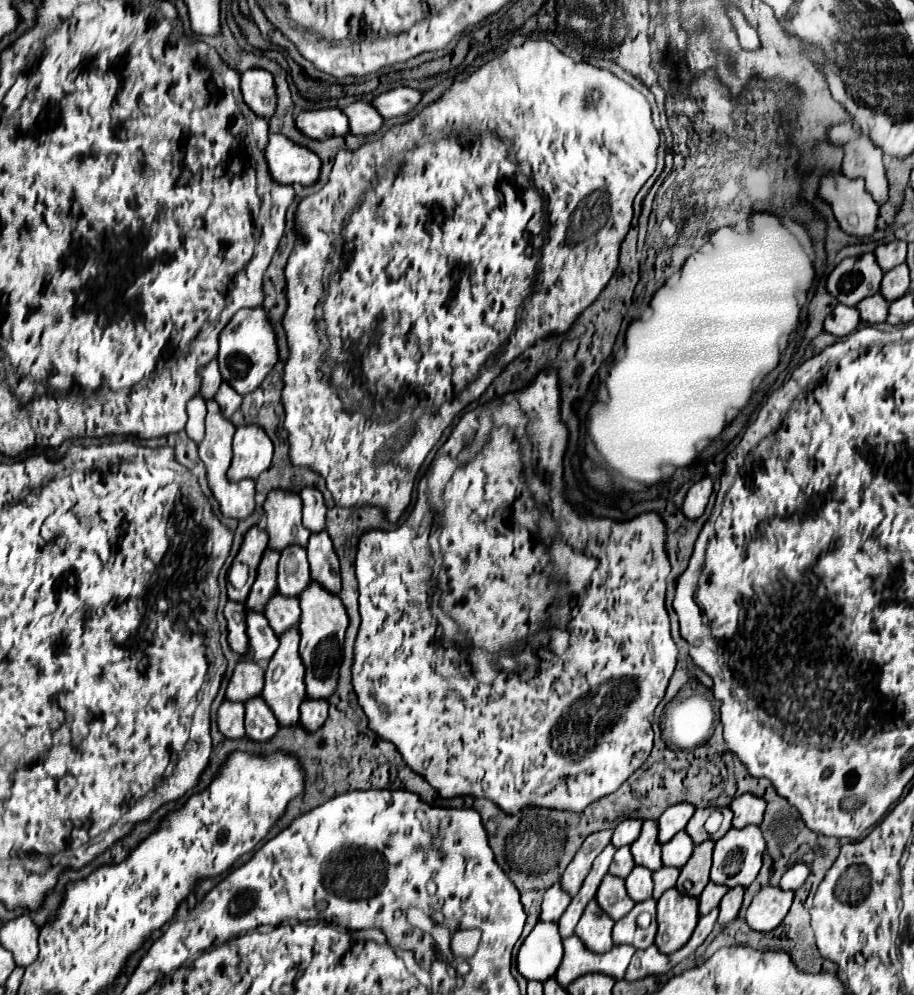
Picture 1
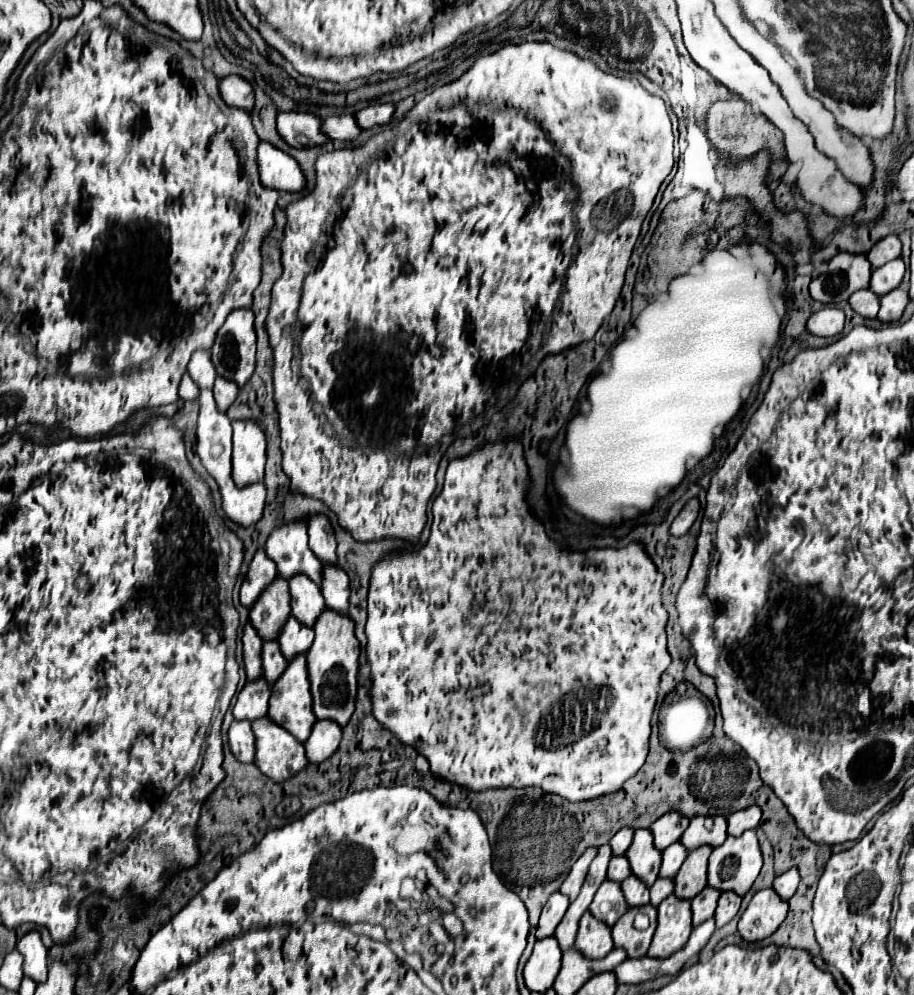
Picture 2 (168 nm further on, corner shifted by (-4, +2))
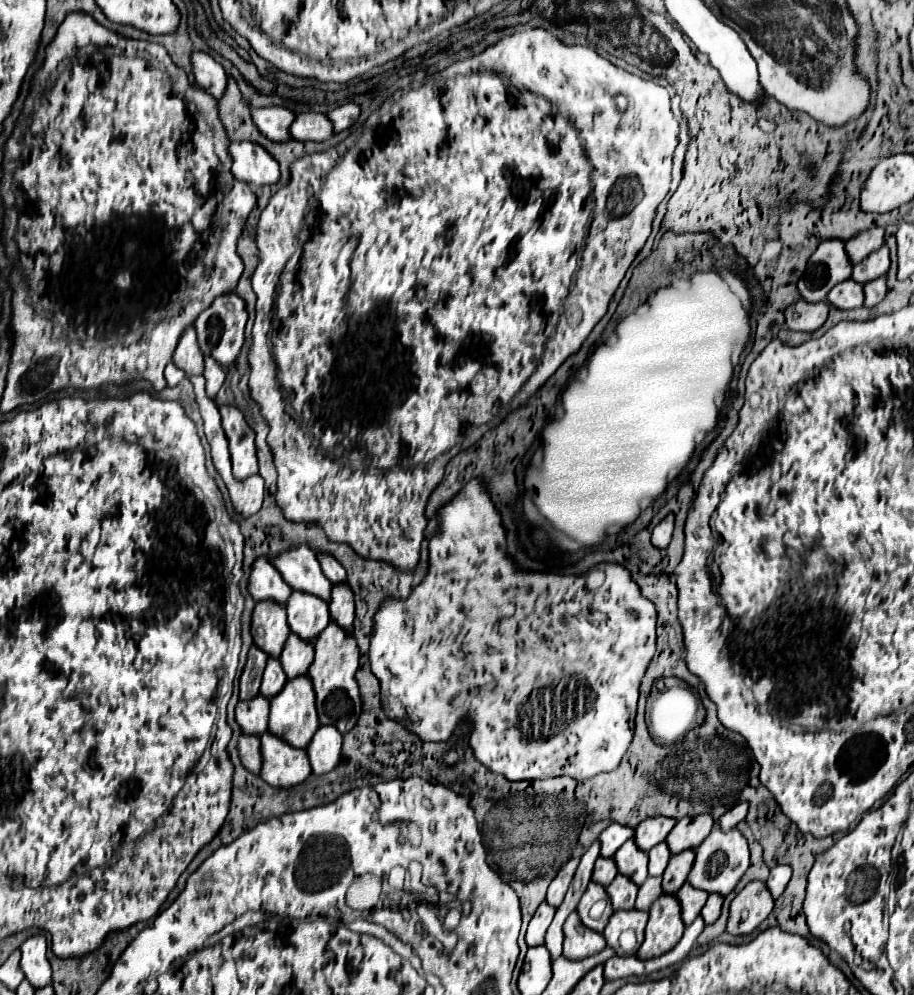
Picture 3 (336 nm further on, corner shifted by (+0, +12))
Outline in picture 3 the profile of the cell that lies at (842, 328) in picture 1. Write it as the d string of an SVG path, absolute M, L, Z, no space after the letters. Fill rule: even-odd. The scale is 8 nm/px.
M803 298L787 306L785 310L785 326L789 330L801 330L801 332L815 332L823 326L827 320L829 304L827 302L805 302ZM793 314L799 314L799 318L793 318Z

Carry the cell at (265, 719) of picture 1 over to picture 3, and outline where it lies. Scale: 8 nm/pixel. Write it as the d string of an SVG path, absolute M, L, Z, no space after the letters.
M269 732L261 736L263 768L261 778L275 788L293 788L301 784L309 774L309 758L303 750L291 748L283 740L271 736Z

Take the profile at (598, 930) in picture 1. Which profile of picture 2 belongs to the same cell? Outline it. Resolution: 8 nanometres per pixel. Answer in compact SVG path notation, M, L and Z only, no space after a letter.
M585 912L579 920L579 932L575 940L575 948L585 958L603 958L613 950L613 938L611 928L605 926L605 922L597 922L593 914Z

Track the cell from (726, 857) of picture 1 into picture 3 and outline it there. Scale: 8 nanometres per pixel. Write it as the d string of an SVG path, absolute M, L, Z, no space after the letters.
M713 828L707 840L703 840L701 846L695 850L695 862L687 876L687 882L693 888L701 888L709 894L727 896L737 886L737 882L741 880L747 868L749 868L749 848L747 848L747 840L743 838L743 834L735 828L729 832Z

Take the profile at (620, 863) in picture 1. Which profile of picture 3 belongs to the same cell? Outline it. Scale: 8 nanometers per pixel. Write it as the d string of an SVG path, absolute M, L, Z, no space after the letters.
M599 858L595 862L593 876L591 876L593 882L597 882L601 886L609 886L615 876L617 876L617 866L615 866L615 862L611 858Z

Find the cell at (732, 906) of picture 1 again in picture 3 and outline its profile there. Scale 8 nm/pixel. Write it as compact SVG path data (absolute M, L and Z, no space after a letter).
M711 894L711 896L707 898L707 902L705 902L703 910L701 910L701 916L703 916L705 924L713 924L713 922L719 918L719 914L721 914L721 904L723 904L723 898L721 898L719 894Z

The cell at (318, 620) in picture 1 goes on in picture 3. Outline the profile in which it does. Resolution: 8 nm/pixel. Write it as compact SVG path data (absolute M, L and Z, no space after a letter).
M329 624L315 640L315 660L309 668L313 690L317 694L317 712L323 726L335 726L341 734L353 730L361 714L361 696L355 680L359 668L359 648L353 636L347 636L337 624Z

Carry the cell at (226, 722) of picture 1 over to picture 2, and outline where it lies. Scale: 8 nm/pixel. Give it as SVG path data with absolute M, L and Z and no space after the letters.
M233 720L229 728L229 748L241 762L253 762L255 754L255 738L251 732L251 722Z

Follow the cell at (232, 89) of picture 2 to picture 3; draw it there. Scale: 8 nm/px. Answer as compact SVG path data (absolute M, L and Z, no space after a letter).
M193 50L191 52L191 66L193 66L193 76L195 76L197 86L201 86L213 98L223 96L225 86L227 86L227 74L219 62L215 62L205 52Z

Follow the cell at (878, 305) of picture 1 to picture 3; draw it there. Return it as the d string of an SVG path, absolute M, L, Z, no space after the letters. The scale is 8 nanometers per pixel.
M845 280L843 284L837 284L827 294L827 302L835 308L841 308L841 310L851 310L851 308L863 306L861 284L857 284L855 280Z

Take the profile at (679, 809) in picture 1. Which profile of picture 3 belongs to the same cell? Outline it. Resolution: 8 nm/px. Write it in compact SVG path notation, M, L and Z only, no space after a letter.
M649 818L643 820L637 828L635 828L635 844L639 850L649 852L655 844L663 842L667 838L667 834L671 832L671 828L675 826L673 818Z

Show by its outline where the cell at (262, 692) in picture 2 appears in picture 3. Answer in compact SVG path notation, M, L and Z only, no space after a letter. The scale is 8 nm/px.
M257 696L253 700L239 702L235 708L235 718L243 734L263 736L267 732L267 722L269 722L269 700Z

